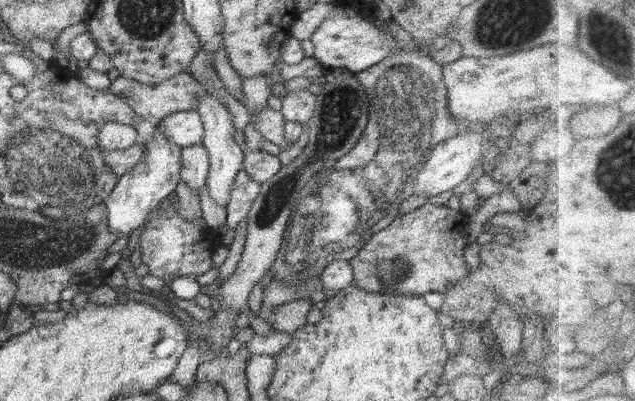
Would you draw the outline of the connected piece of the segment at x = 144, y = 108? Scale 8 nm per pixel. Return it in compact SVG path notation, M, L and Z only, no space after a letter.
M179 73L177 76L160 82L159 84L141 84L130 78L117 77L111 80L108 88L113 94L123 97L129 107L146 120L160 122L168 114L181 111L193 111L196 98L205 90L191 73Z

